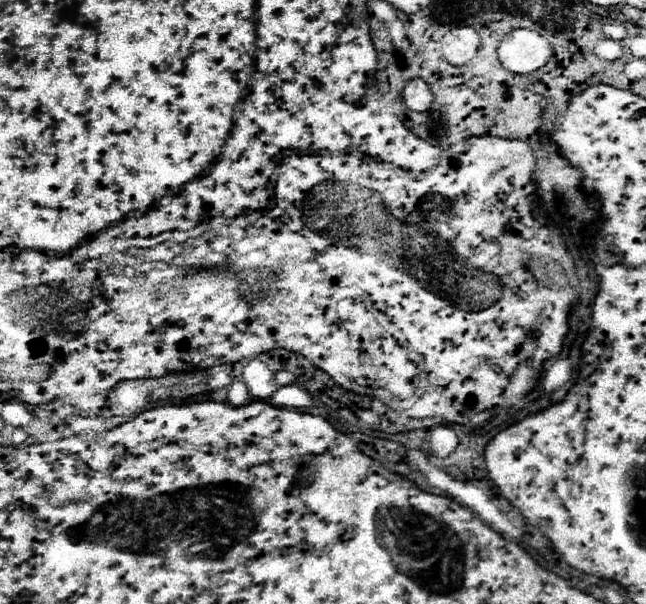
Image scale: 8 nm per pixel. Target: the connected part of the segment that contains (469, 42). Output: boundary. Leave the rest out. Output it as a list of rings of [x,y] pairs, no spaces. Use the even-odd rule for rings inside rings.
[[[454,26],[442,36],[440,44],[444,58],[454,66],[462,66],[478,52],[480,36],[472,26]]]

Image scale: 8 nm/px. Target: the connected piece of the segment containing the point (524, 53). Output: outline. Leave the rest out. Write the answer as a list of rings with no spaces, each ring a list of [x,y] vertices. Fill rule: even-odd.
[[[516,28],[508,32],[502,36],[498,46],[498,58],[502,66],[518,74],[528,74],[542,68],[550,56],[552,48],[548,40],[530,28]]]

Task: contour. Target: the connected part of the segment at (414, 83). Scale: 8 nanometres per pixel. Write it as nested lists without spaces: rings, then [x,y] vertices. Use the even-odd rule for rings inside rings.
[[[422,78],[410,80],[402,92],[402,98],[408,104],[408,108],[416,110],[416,112],[426,112],[432,104],[432,92]]]

